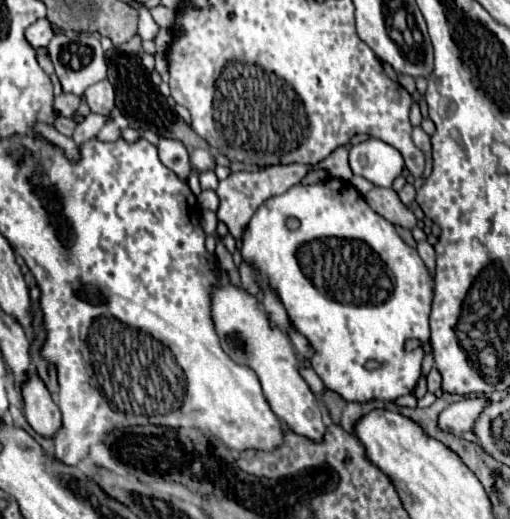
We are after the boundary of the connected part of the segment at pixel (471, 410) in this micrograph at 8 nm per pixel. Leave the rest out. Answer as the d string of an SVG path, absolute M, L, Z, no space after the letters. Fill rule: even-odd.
M465 398L461 402L453 402L449 408L445 408L439 414L437 426L443 432L463 436L471 430L473 422L479 416L479 412L483 410L483 406L485 406L485 400L481 400L481 398Z

